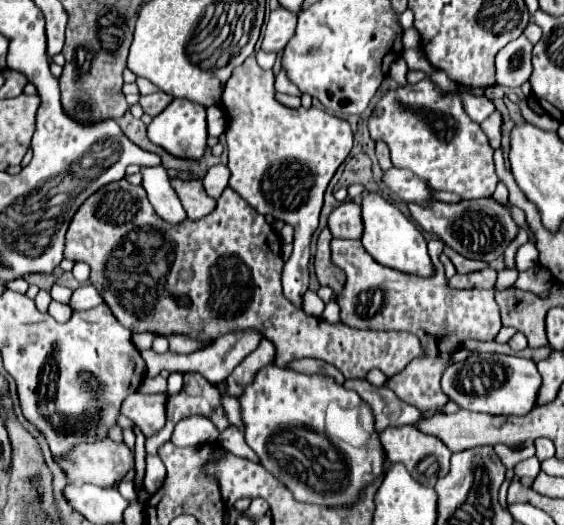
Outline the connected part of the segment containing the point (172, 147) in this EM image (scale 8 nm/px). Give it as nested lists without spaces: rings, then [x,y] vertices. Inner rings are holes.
[[[174,99],[148,125],[148,139],[178,159],[202,159],[202,155],[206,153],[206,139],[208,139],[206,109],[188,99]]]

